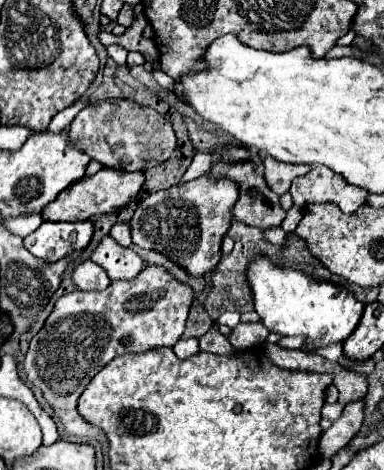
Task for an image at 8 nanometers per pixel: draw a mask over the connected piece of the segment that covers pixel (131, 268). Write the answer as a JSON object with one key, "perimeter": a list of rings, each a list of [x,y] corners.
{"perimeter":[[[106,236],[92,254],[92,262],[100,264],[110,280],[132,280],[144,270],[144,260],[130,248],[122,248]]]}

